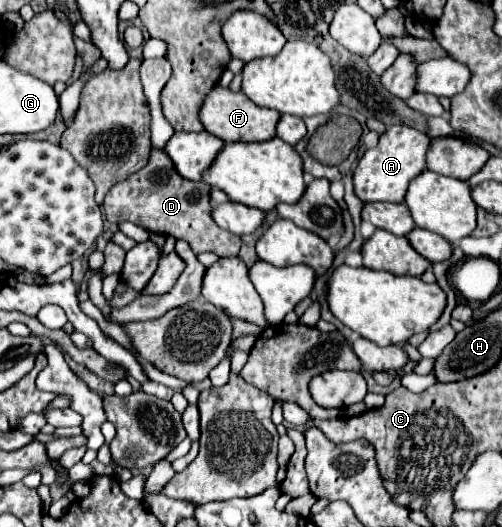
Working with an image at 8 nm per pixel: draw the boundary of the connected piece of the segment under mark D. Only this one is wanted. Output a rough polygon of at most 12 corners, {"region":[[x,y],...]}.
{"region":[[154,148],[114,184],[108,222],[186,240],[194,254],[238,256],[214,222],[210,184],[178,176]]}

